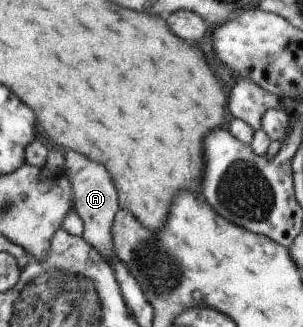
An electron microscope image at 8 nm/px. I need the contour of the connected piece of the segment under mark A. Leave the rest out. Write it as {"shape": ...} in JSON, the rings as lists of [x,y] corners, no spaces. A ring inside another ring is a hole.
{"shape":[[[66,151],[65,160],[66,165],[63,172],[73,185],[75,210],[84,220],[85,230],[82,236],[100,255],[103,255],[108,265],[114,267],[114,259],[119,257],[116,254],[113,227],[115,217],[122,208],[114,181],[104,165],[94,163],[76,151]]]}

